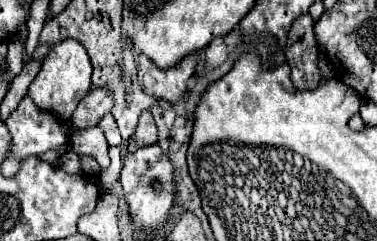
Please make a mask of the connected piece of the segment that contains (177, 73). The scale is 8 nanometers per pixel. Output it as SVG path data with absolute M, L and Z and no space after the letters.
M138 56L138 80L146 94L156 96L158 100L178 102L186 94L186 84L194 74L194 66L194 56L188 56L184 62L180 62L180 66L174 66L172 70L158 70L148 58Z

